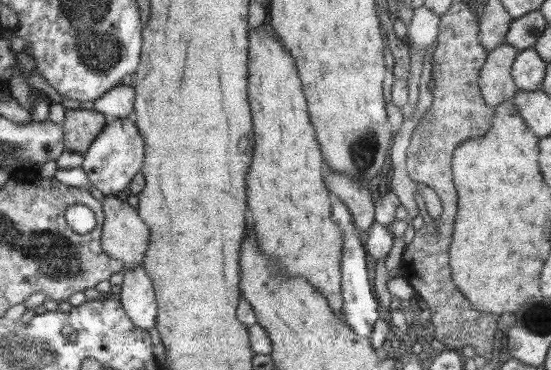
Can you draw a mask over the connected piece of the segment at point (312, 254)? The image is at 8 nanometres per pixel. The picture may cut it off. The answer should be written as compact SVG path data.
M264 26L250 28L250 63L249 63L249 105L252 107L253 120L253 140L254 140L254 161L250 163L250 173L246 175L246 193L250 193L250 211L254 215L254 229L258 229L258 237L262 237L262 249L266 249L266 253L270 253L272 257L278 257L278 261L282 261L282 269L286 269L286 273L290 273L290 278L304 277L316 289L322 292L327 299L330 308L340 317L344 317L341 309L344 307L344 293L341 285L341 254L344 242L342 230L338 227L338 222L330 217L330 193L322 181L322 153L320 153L320 145L316 141L316 131L310 123L310 115L308 115L308 105L300 87L300 77L296 71L296 63L292 59L292 55L264 29Z

